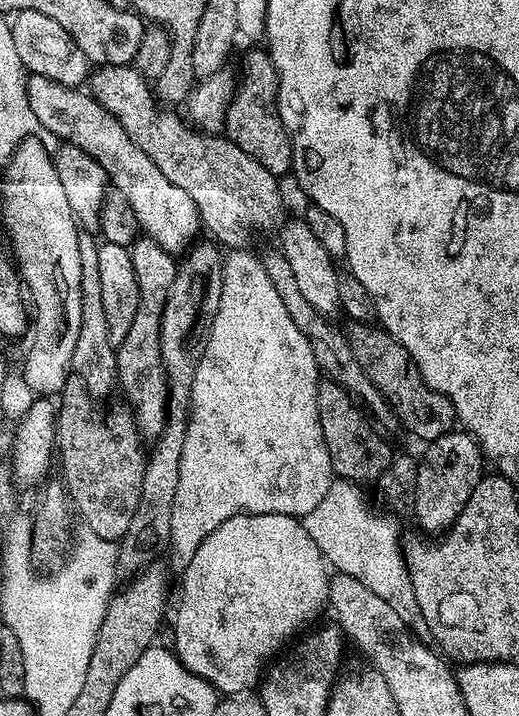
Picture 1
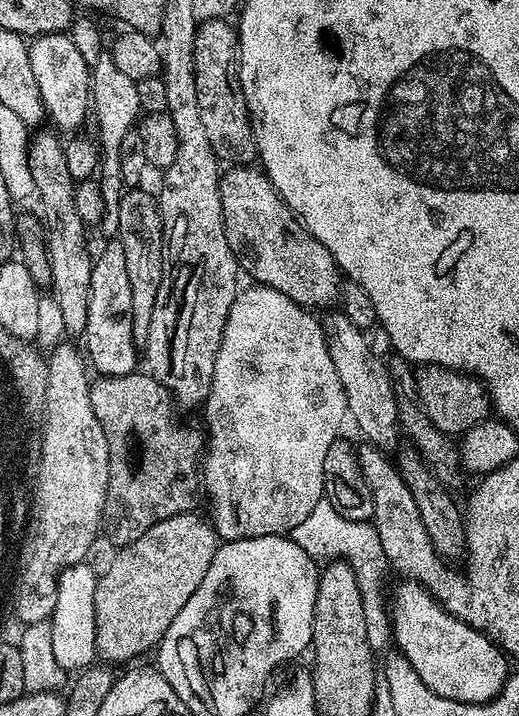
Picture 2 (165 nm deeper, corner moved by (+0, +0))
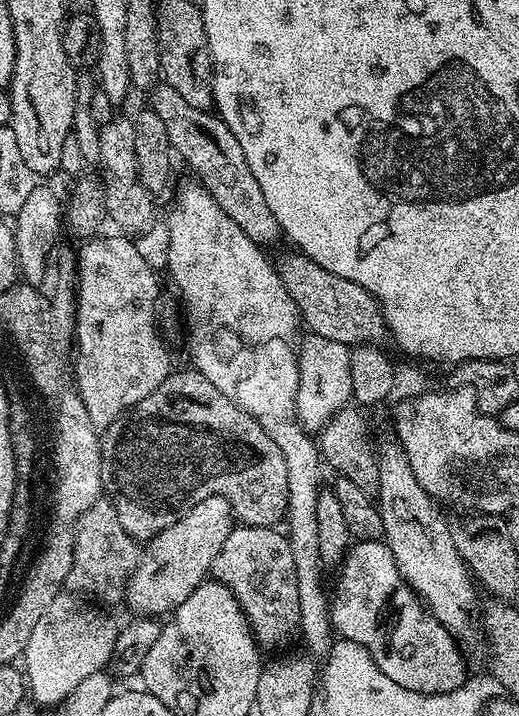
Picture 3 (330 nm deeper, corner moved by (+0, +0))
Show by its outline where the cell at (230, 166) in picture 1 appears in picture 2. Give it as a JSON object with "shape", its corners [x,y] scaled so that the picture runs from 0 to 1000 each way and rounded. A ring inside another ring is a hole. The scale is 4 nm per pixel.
{"shape":[[[447,232],[447,233],[441,233],[441,236],[443,236],[441,240],[437,236],[437,239],[434,239],[430,242],[430,244],[426,244],[426,247],[424,247],[424,275],[428,277],[428,293],[432,295],[432,320],[435,321],[435,332],[443,338],[443,344],[447,345],[449,352],[453,352],[457,359],[461,359],[461,362],[464,365],[468,365],[468,369],[466,369],[468,378],[472,374],[472,377],[478,378],[480,383],[487,385],[484,390],[487,392],[491,392],[491,395],[511,397],[513,399],[520,399],[528,405],[536,405],[543,411],[551,411],[551,416],[559,416],[565,422],[568,422],[568,425],[578,425],[580,427],[584,427],[584,430],[590,430],[595,433],[611,433],[609,430],[624,430],[626,429],[624,432],[630,432],[634,427],[640,427],[640,426],[630,427],[630,425],[640,425],[645,422],[645,419],[649,423],[651,415],[657,412],[657,408],[659,408],[659,381],[657,381],[655,376],[649,374],[647,367],[644,366],[644,360],[636,355],[636,349],[628,349],[628,344],[620,344],[620,338],[613,338],[609,334],[605,334],[605,331],[601,331],[597,328],[597,325],[593,323],[588,321],[584,313],[580,313],[578,309],[570,306],[568,299],[563,297],[563,295],[555,291],[555,286],[549,285],[547,278],[541,277],[539,272],[536,271],[536,265],[528,265],[528,260],[522,257],[520,253],[516,253],[514,244],[511,244],[511,242],[507,239],[503,239],[503,236],[499,233],[493,233],[493,232]]]}

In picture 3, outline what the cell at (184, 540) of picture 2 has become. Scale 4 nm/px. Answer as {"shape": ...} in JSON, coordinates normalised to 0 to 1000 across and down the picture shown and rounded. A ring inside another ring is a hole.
{"shape":[[[432,693],[389,696],[335,735],[320,735],[303,749],[283,756],[266,791],[247,810],[243,844],[270,863],[316,863],[339,853],[382,817],[403,809],[412,779],[443,751],[451,722],[443,701]]]}

